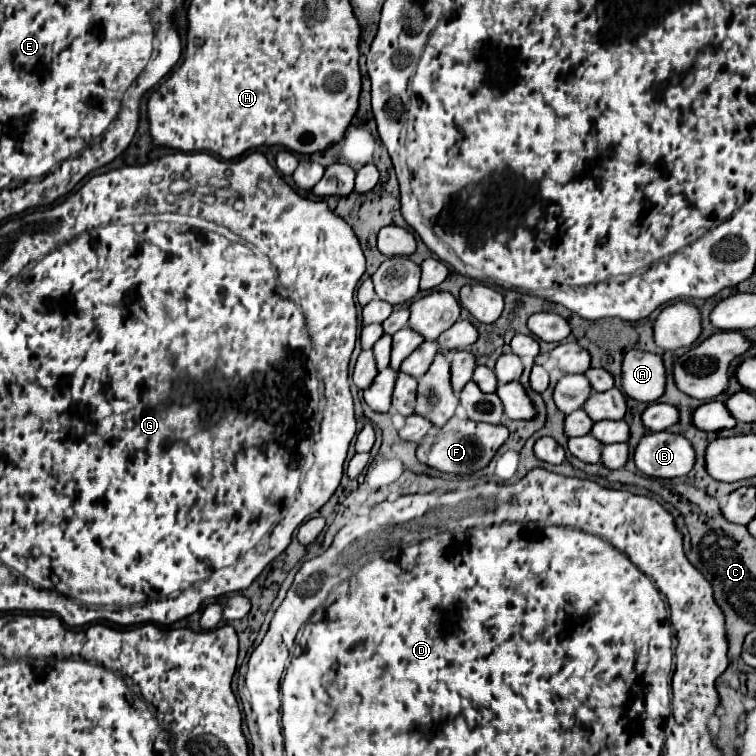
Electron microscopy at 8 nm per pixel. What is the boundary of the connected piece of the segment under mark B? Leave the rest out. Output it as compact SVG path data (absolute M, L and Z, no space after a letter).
M668 430L646 434L634 450L636 468L650 478L676 478L694 466L692 444Z

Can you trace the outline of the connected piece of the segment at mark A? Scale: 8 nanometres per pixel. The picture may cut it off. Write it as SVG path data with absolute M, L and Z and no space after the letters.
M628 350L622 358L622 392L640 402L656 402L664 394L666 370L658 354Z

